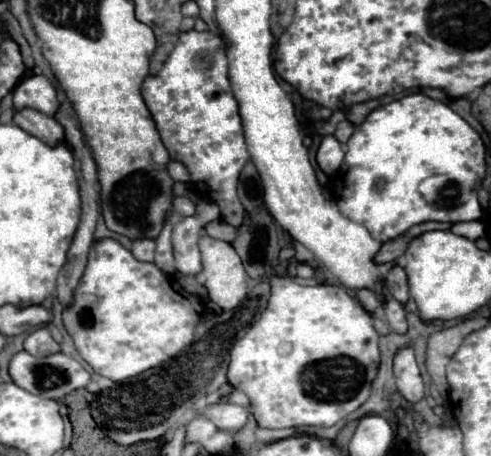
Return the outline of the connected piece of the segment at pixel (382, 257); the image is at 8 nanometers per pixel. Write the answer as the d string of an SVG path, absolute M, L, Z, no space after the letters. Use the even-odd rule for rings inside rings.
M429 221L429 223L415 225L415 227L411 227L407 233L403 233L399 239L383 243L381 249L379 249L379 253L375 255L375 263L391 263L393 259L397 259L399 255L405 253L405 247L407 247L407 243L409 243L413 237L417 237L417 235L421 235L421 233L427 233L427 231L433 231L433 229L449 229L449 227L451 227L449 223L439 223L439 221Z

